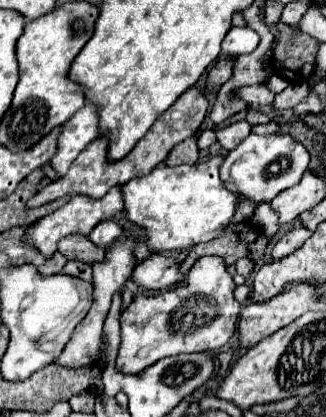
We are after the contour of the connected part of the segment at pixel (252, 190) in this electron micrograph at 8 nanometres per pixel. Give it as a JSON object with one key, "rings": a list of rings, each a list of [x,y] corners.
{"rings":[[[251,133],[245,141],[241,141],[235,149],[231,149],[225,155],[225,161],[221,165],[221,179],[231,193],[235,193],[241,201],[251,201],[255,205],[269,203],[275,195],[279,195],[283,189],[289,189],[297,185],[307,171],[309,165],[309,153],[305,147],[293,139],[291,135],[255,135]]]}

